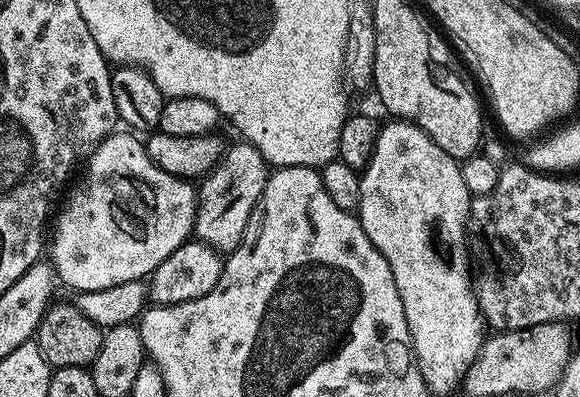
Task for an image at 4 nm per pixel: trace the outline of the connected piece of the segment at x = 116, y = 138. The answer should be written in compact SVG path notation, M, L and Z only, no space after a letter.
M114 132L107 135L100 142L93 153L87 159L89 167L85 170L85 179L74 188L69 194L69 199L65 202L65 207L61 210L61 215L57 218L57 227L52 227L51 238L53 234L53 258L51 257L51 265L55 271L56 277L61 278L67 285L73 289L73 292L83 290L102 290L103 288L115 288L119 284L127 284L128 282L140 282L148 279L155 268L159 268L159 264L163 264L163 260L167 260L167 256L171 256L171 252L175 252L187 241L190 241L193 231L193 220L197 215L197 190L192 181L184 178L176 178L171 172L167 172L163 168L159 168L153 163L153 158L145 151L144 141L136 133L133 132Z

